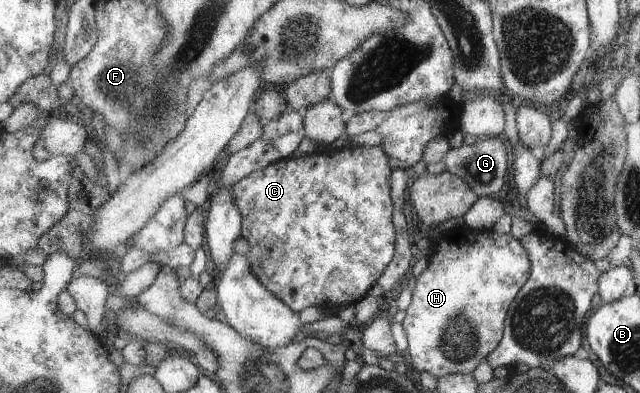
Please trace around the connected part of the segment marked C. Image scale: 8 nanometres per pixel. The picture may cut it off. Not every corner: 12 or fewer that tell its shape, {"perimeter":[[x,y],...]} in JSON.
{"perimeter":[[382,146],[233,186],[253,273],[297,314],[355,305],[397,251]]}

